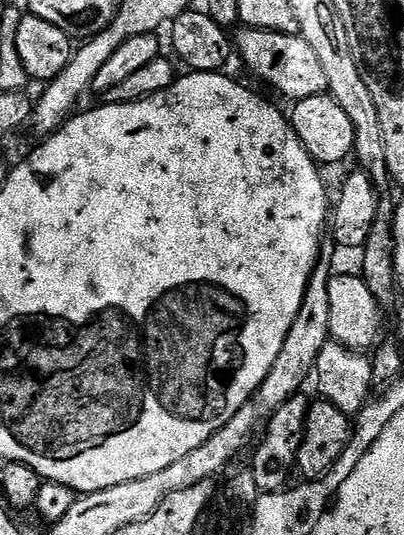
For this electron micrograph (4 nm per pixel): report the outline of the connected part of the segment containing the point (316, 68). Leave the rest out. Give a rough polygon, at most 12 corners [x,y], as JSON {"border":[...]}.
{"border":[[240,29],[235,52],[289,102],[329,79],[300,34]]}

